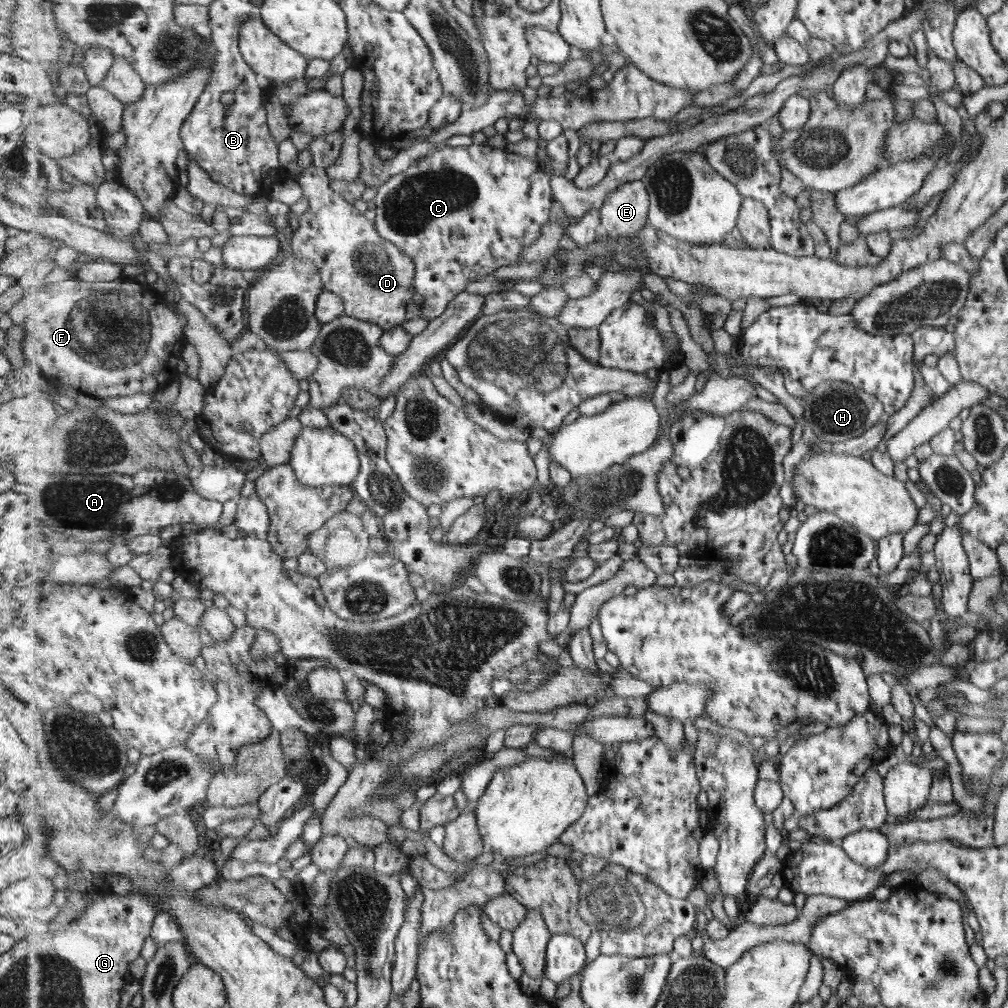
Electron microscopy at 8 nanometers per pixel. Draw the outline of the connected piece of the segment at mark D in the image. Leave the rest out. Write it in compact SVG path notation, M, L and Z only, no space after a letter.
M311 164L303 174L299 174L292 184L302 191L307 199L309 208L299 217L298 229L291 239L292 250L295 254L305 255L315 261L321 269L321 279L327 291L334 292L343 298L345 313L365 322L377 323L384 330L399 327L407 320L421 317L421 307L415 302L415 274L417 265L413 259L401 251L397 243L381 237L377 231L376 222L369 220L363 212L356 210L339 192L329 188L330 178L325 167Z

